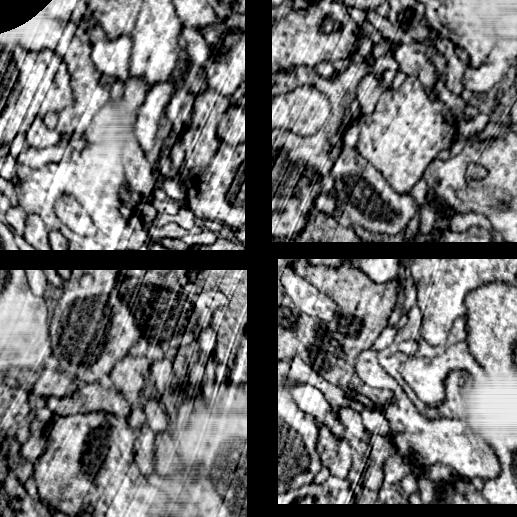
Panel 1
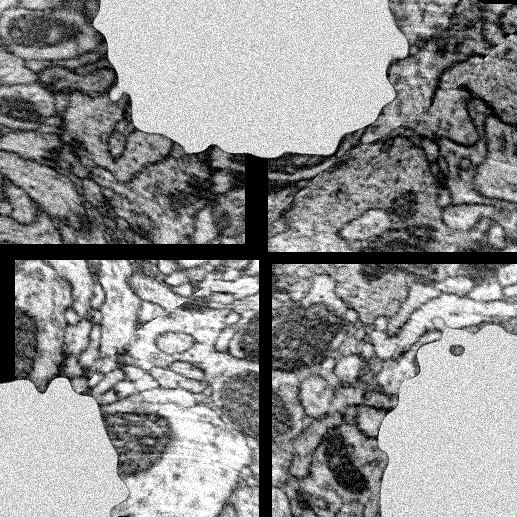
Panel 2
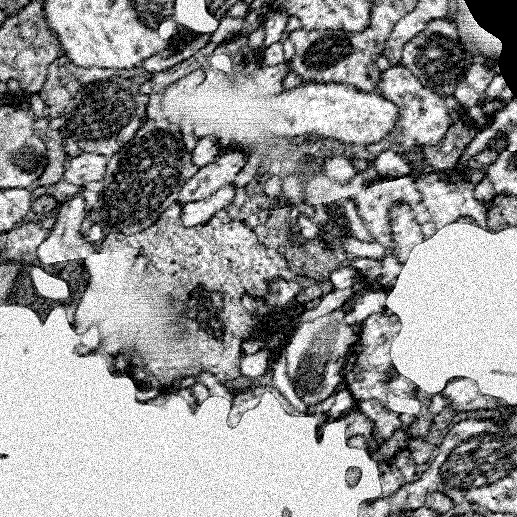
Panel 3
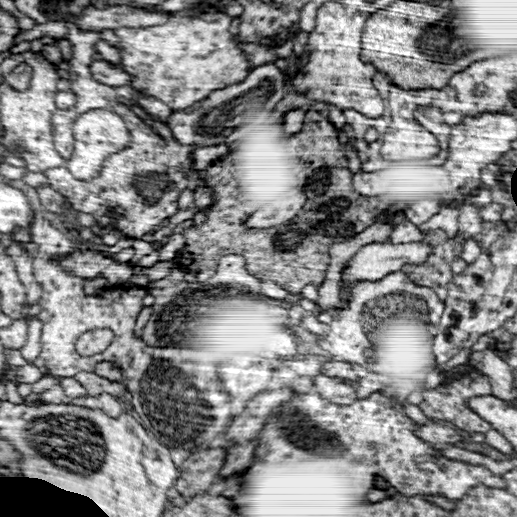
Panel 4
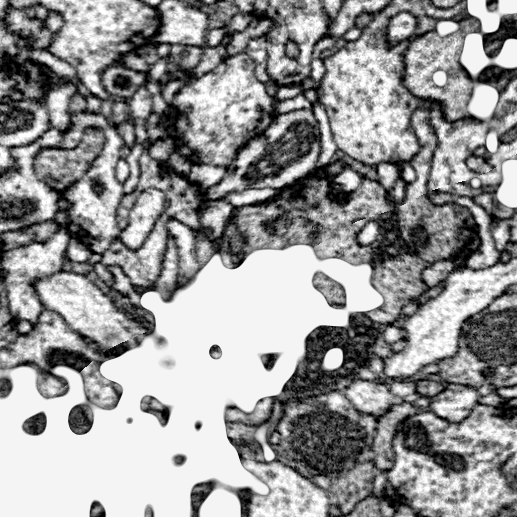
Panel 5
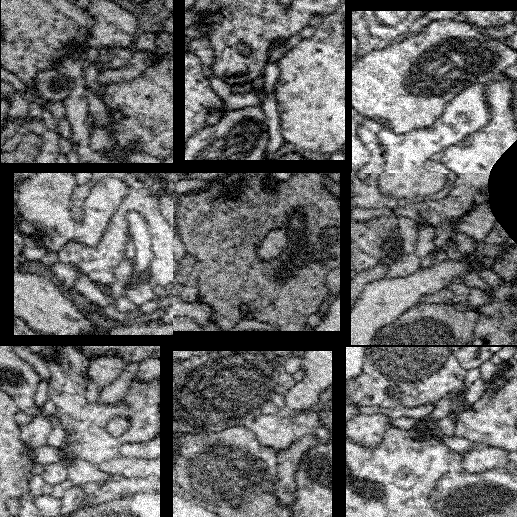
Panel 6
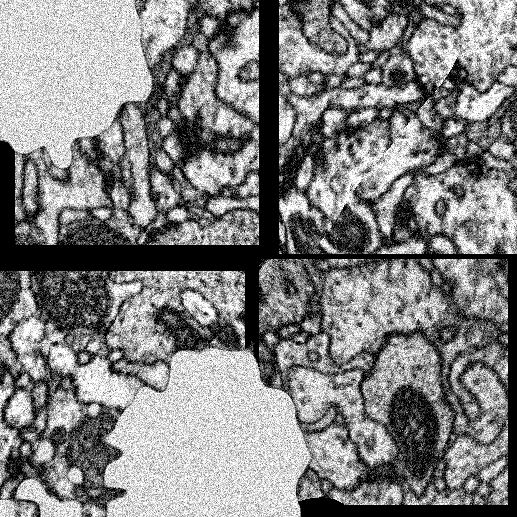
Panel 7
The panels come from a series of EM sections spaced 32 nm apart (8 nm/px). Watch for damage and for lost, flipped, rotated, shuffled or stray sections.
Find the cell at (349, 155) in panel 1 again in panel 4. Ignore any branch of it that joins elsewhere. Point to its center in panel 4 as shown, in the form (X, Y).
(234, 113)

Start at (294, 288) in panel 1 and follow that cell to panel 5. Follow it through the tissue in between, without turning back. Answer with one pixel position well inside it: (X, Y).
(370, 233)

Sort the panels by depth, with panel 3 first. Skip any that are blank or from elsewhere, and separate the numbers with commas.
3, 5, 6, 7, 2, 4, 1

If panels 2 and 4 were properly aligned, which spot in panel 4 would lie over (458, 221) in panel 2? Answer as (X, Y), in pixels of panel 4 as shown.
(371, 187)

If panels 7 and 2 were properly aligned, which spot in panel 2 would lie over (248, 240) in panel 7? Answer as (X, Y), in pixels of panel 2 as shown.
(314, 191)

